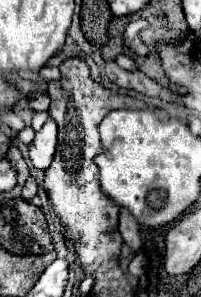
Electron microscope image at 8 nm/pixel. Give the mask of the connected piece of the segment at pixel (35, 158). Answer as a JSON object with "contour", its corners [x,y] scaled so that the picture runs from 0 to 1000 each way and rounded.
{"contour":[[[244,394],[234,414],[204,428],[204,441],[174,448],[164,481],[144,488],[144,535],[164,562],[234,569],[254,556],[274,488],[284,488],[284,414]]]}

